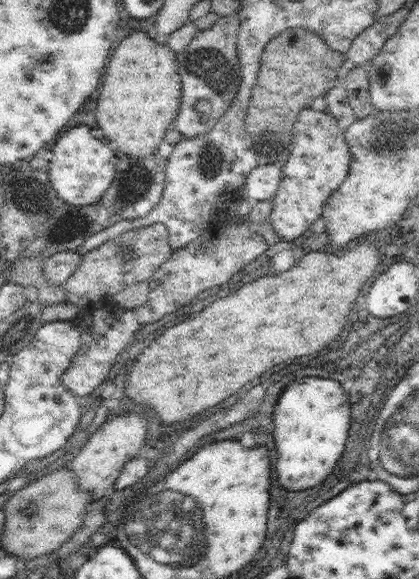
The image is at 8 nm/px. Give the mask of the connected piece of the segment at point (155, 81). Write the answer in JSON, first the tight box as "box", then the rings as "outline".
{"box":[96,31,181,157],"outline":[[[136,31],[124,38],[116,47],[114,55],[108,61],[106,77],[102,83],[102,93],[98,97],[96,121],[104,135],[110,141],[116,141],[116,147],[128,155],[144,157],[157,150],[165,134],[173,126],[173,121],[181,107],[181,77],[177,70],[176,53],[166,43],[151,39],[144,31]]]}

